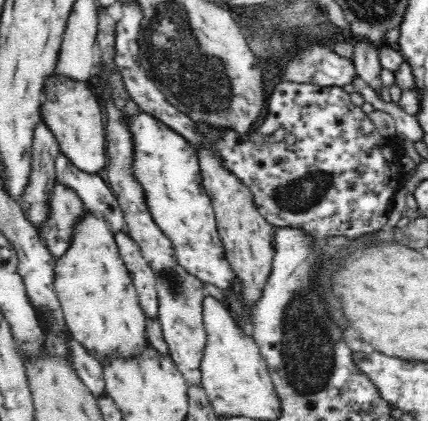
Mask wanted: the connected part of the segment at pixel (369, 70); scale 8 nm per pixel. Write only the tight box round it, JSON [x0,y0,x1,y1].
[351,41,383,96]

